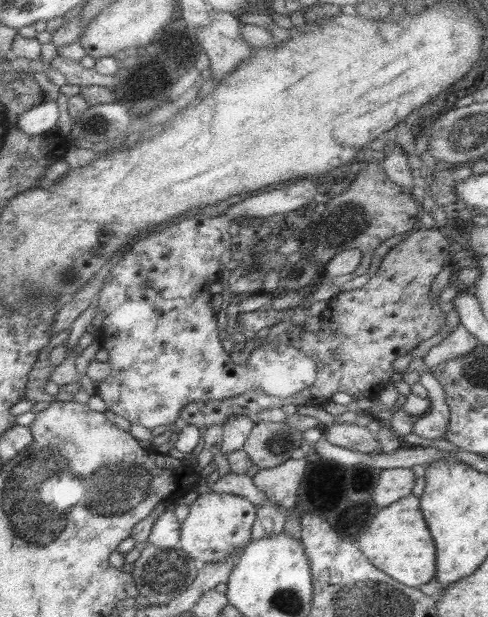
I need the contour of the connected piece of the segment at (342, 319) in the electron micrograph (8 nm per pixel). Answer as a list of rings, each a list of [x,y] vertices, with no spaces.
[[[440,227],[409,232],[405,240],[384,256],[379,269],[366,284],[349,292],[341,291],[328,301],[327,308],[321,313],[321,327],[317,333],[311,333],[311,336],[305,334],[305,326],[299,328],[288,316],[282,316],[267,330],[263,343],[284,343],[313,359],[318,374],[312,386],[281,399],[269,396],[261,389],[251,389],[221,401],[193,402],[181,410],[180,424],[195,425],[205,430],[213,425],[223,425],[229,418],[237,416],[247,416],[256,422],[257,414],[262,410],[290,404],[295,407],[298,404],[319,407],[331,400],[335,392],[346,392],[354,400],[379,399],[395,374],[392,371],[393,362],[411,354],[421,342],[439,334],[446,326],[446,313],[441,311],[437,299],[428,299],[428,292],[435,276],[450,263],[451,241],[452,234]]]

